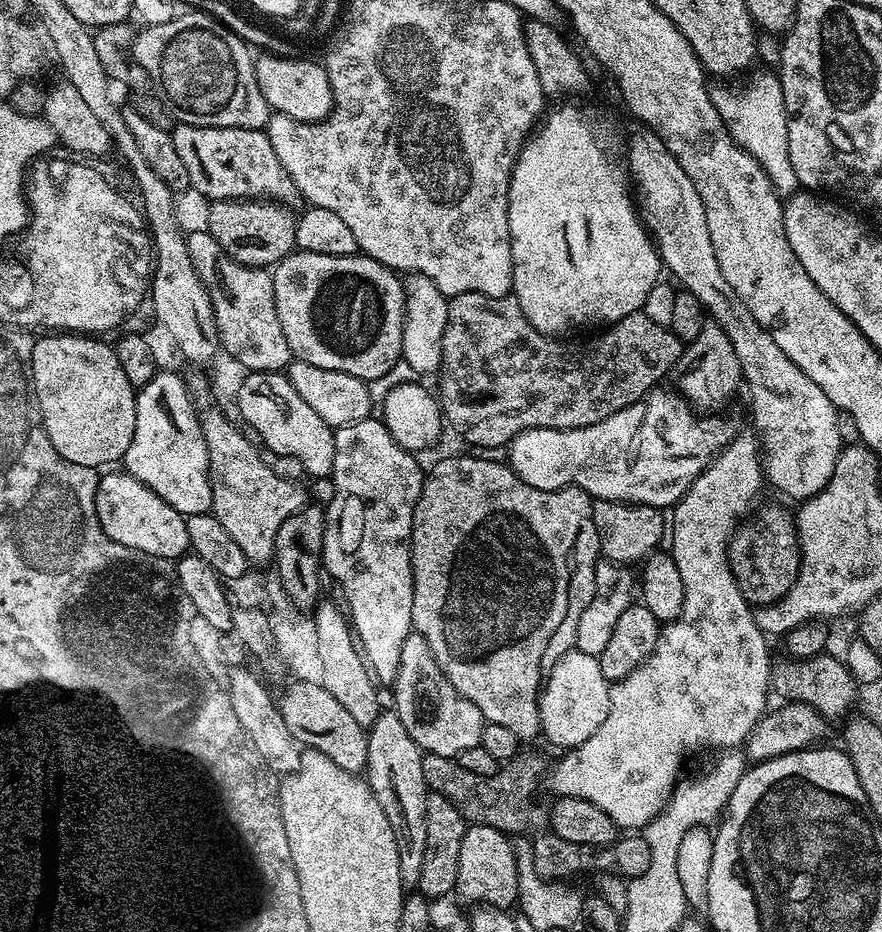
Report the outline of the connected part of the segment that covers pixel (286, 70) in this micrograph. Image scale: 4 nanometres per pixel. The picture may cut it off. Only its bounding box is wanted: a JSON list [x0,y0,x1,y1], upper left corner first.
[254,54,332,122]

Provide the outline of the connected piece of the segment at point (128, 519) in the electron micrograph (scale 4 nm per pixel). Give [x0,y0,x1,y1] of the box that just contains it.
[96,470,189,561]

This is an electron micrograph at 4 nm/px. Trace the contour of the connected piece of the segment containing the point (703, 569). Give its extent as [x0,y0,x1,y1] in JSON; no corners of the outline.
[552,430,772,830]

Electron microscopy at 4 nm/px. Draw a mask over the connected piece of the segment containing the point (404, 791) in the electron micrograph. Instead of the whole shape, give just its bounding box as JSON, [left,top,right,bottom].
[367,711,429,822]

